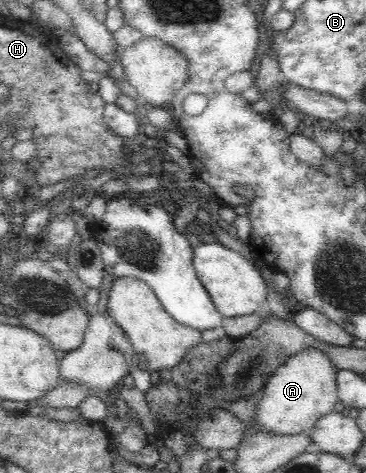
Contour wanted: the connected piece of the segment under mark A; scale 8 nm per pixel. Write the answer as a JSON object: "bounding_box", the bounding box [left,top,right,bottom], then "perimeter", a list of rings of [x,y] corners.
{"bounding_box":[251,349,338,435],"perimeter":[[[305,349],[273,371],[265,385],[261,401],[252,416],[251,427],[256,432],[266,431],[272,435],[299,435],[308,433],[315,422],[329,412],[335,411],[338,402],[336,367],[316,349]]]}

